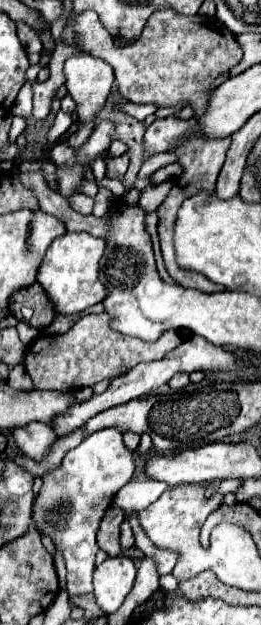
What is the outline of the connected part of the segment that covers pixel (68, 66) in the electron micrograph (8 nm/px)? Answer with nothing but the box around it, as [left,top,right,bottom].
[64,52,114,148]

